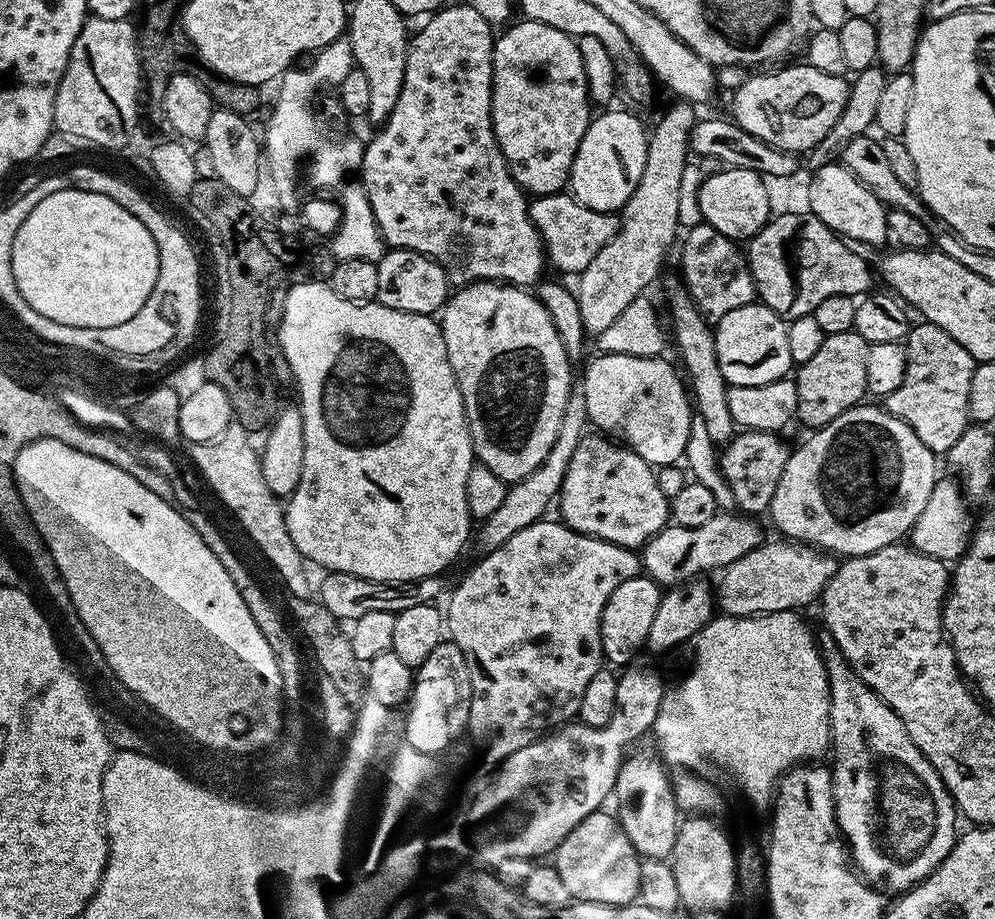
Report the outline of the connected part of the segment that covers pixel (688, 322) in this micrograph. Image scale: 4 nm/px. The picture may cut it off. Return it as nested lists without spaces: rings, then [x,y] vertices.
[[[679,281],[668,286],[668,308],[672,320],[674,342],[680,358],[688,372],[690,394],[694,399],[694,408],[698,415],[706,421],[706,430],[710,430],[710,438],[717,446],[723,446],[732,439],[734,425],[730,406],[728,405],[729,384],[724,380],[722,370],[718,366],[716,353],[716,333],[710,327],[709,321],[696,308],[687,288]]]

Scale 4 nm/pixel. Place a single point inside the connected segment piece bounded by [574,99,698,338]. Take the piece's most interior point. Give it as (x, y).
(628, 264)

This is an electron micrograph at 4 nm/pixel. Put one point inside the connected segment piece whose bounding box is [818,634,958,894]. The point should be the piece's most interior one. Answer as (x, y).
(899, 822)

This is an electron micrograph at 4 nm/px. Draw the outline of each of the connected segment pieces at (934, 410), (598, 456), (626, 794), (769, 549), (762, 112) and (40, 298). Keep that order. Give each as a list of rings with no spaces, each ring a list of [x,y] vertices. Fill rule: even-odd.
[[[927,322],[913,323],[906,337],[908,357],[906,358],[906,378],[902,378],[902,386],[894,390],[894,394],[883,397],[882,406],[894,418],[906,422],[914,434],[918,434],[922,446],[931,452],[946,454],[962,438],[962,434],[970,426],[968,407],[970,406],[970,380],[974,378],[974,370],[978,361],[966,350],[966,346],[958,346],[946,330]]]
[[[585,434],[578,442],[578,450],[570,454],[570,466],[566,476],[562,478],[558,508],[559,519],[567,528],[573,528],[587,536],[617,544],[623,548],[633,550],[643,549],[650,538],[657,536],[663,528],[670,524],[670,497],[662,494],[658,487],[657,469],[646,462],[633,448],[626,448],[623,444],[603,435]]]
[[[648,748],[629,751],[621,762],[614,791],[614,800],[620,805],[614,808],[614,812],[622,830],[626,830],[626,838],[630,838],[630,846],[634,846],[641,858],[668,860],[678,838],[682,813],[676,805],[668,767],[660,759],[659,752]]]
[[[776,538],[762,542],[750,554],[742,554],[738,562],[729,564],[723,569],[718,584],[718,608],[725,616],[762,616],[769,612],[791,612],[801,610],[807,604],[815,605],[824,593],[825,586],[834,578],[838,567],[838,560],[831,552],[825,552],[819,548],[814,548],[810,544],[802,544],[787,538]]]
[[[800,62],[790,65],[789,68],[780,68],[777,72],[768,72],[765,76],[750,77],[740,89],[739,87],[735,89],[737,92],[732,100],[731,115],[736,125],[754,134],[754,138],[783,152],[807,154],[826,138],[831,128],[838,122],[846,106],[849,87],[849,81],[844,76],[826,74],[806,62]]]
[[[71,186],[42,198],[42,202],[30,210],[14,238],[12,265],[14,282],[18,282],[22,298],[26,298],[38,314],[62,326],[79,328],[128,320],[128,316],[140,308],[140,300],[148,296],[149,290],[154,290],[159,274],[158,246],[142,222],[114,202],[114,198]]]

